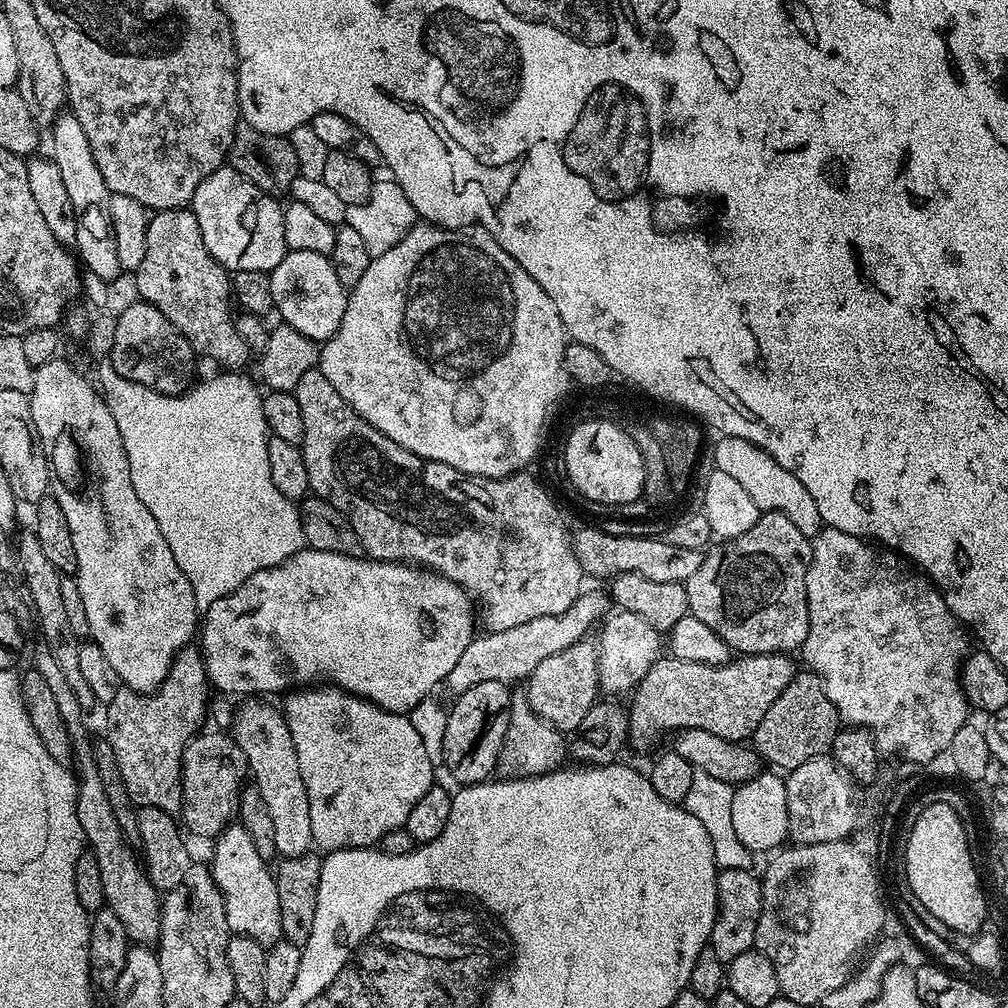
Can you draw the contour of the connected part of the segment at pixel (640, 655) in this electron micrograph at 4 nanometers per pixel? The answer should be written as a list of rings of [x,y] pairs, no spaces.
[[[623,610],[613,611],[603,621],[599,632],[598,678],[600,679],[600,692],[604,694],[616,694],[612,692],[631,693],[636,685],[642,682],[642,678],[646,678],[650,666],[658,659],[659,652],[656,651],[659,650],[660,644],[662,648],[662,634],[654,626],[650,626],[650,622],[646,622],[646,618],[642,618],[638,614],[630,614]]]

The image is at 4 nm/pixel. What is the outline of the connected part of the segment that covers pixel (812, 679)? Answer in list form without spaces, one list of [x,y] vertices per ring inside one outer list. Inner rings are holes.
[[[800,670],[790,686],[786,686],[786,690],[778,694],[774,706],[766,710],[750,740],[755,751],[760,753],[761,761],[768,763],[769,760],[773,764],[769,765],[776,770],[791,770],[802,766],[802,762],[810,762],[810,758],[825,755],[831,749],[841,727],[842,721],[836,713],[834,702],[826,698],[822,678],[818,678],[810,670]]]

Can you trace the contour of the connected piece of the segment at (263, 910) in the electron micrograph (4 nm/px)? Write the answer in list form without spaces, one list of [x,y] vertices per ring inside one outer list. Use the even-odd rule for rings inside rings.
[[[239,822],[229,824],[219,836],[215,837],[213,844],[216,845],[212,848],[210,871],[218,890],[224,895],[224,909],[229,933],[254,938],[254,942],[265,946],[277,944],[282,938],[282,910],[278,910],[278,886],[269,861],[264,860],[262,854],[258,854],[254,840],[250,838],[250,834],[246,834],[244,825]]]

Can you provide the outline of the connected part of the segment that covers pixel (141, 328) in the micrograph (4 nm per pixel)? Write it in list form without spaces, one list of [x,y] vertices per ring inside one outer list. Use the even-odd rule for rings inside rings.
[[[135,302],[128,304],[120,312],[116,325],[111,329],[114,334],[114,346],[110,353],[110,363],[122,378],[150,386],[167,396],[187,393],[193,387],[192,375],[196,372],[198,353],[183,334],[175,328],[153,304]]]

